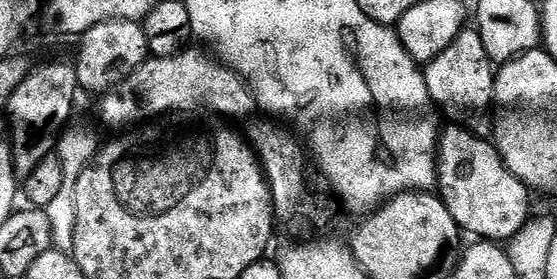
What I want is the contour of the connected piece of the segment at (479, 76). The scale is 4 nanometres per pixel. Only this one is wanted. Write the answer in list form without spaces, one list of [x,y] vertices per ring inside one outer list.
[[[467,27],[455,36],[445,51],[441,51],[441,55],[437,55],[437,59],[426,62],[423,78],[429,87],[434,108],[444,118],[447,116],[448,122],[482,134],[493,125],[492,118],[487,118],[487,112],[493,109],[496,72],[489,51],[485,51],[485,43],[481,43],[481,35],[474,28]]]

